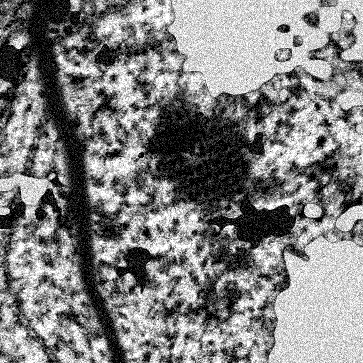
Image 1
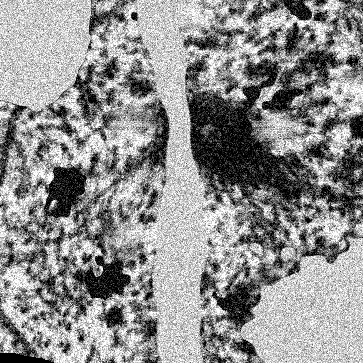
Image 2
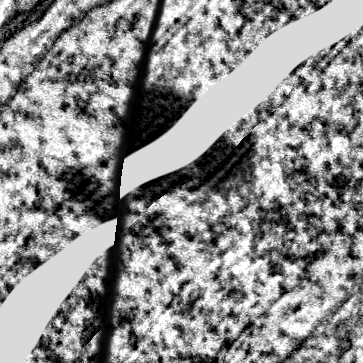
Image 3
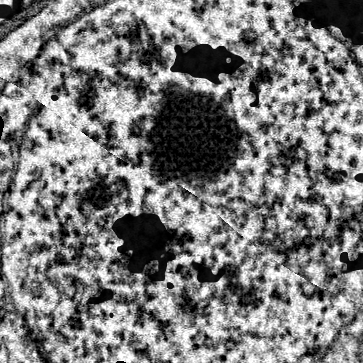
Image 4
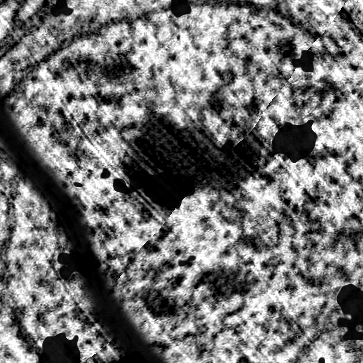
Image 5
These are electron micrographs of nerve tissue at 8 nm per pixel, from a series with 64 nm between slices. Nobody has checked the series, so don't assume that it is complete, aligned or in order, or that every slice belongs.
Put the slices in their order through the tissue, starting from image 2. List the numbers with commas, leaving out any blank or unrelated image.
2, 1, 5, 4, 3

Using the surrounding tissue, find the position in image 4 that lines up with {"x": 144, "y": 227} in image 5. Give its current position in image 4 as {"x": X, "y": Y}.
{"x": 189, "y": 207}

